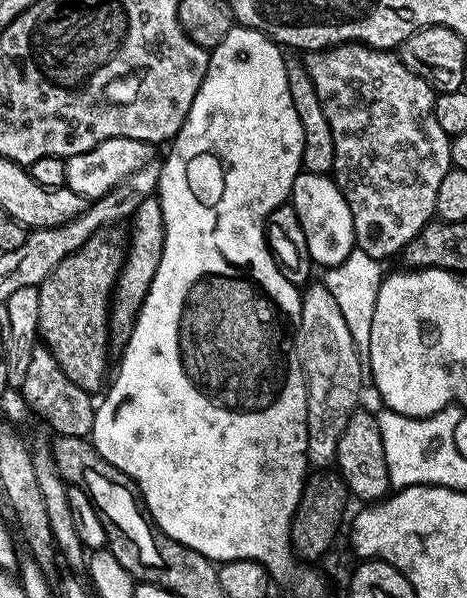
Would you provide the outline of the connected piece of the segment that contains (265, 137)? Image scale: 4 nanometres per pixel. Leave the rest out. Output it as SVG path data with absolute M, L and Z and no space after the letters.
M236 24L229 31L229 35L225 35L225 39L221 39L221 43L217 43L217 47L210 50L207 59L207 74L197 91L197 95L193 99L193 107L189 107L189 115L185 119L185 123L179 128L179 133L176 137L170 142L169 148L171 150L168 151L167 158L161 161L157 196L161 203L163 218L165 219L165 251L161 251L161 263L157 267L157 275L153 275L153 283L145 295L139 318L135 320L133 335L129 339L129 343L122 346L121 353L123 353L123 358L119 361L119 370L116 373L114 370L113 380L110 382L110 385L112 384L111 390L109 390L109 385L106 392L102 394L102 397L104 396L103 402L98 402L95 405L95 418L93 419L93 427L91 428L89 438L91 444L99 452L101 459L113 463L113 467L117 467L125 475L129 475L131 480L138 485L142 504L145 506L151 520L161 527L161 531L165 531L165 535L177 539L177 543L181 543L201 555L205 555L213 563L236 561L237 559L260 561L276 582L291 581L295 577L297 558L291 552L291 520L297 511L297 503L301 499L303 487L307 484L309 476L309 462L307 460L307 380L303 374L303 364L299 361L299 352L295 346L295 334L301 323L301 303L303 298L296 285L289 283L289 279L285 279L285 275L281 275L273 255L267 250L267 235L265 232L267 216L290 198L293 183L303 169L303 128L301 127L301 119L297 115L297 110L293 107L293 99L289 99L288 58L286 56L283 57L282 52L284 53L284 50L276 42L272 41L271 38L264 35L264 33L240 24Z

